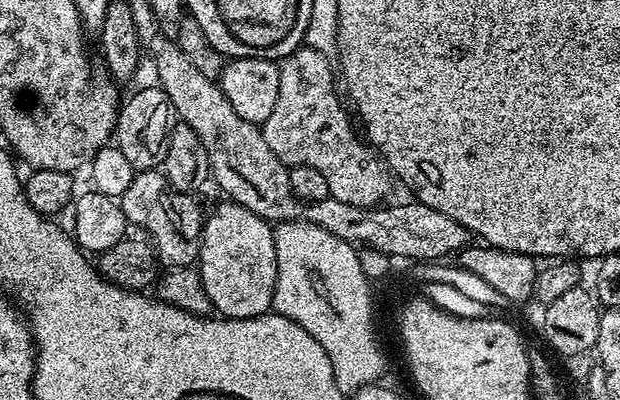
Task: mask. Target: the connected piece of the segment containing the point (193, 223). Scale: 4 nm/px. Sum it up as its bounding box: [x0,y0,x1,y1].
[121,169,205,267]

